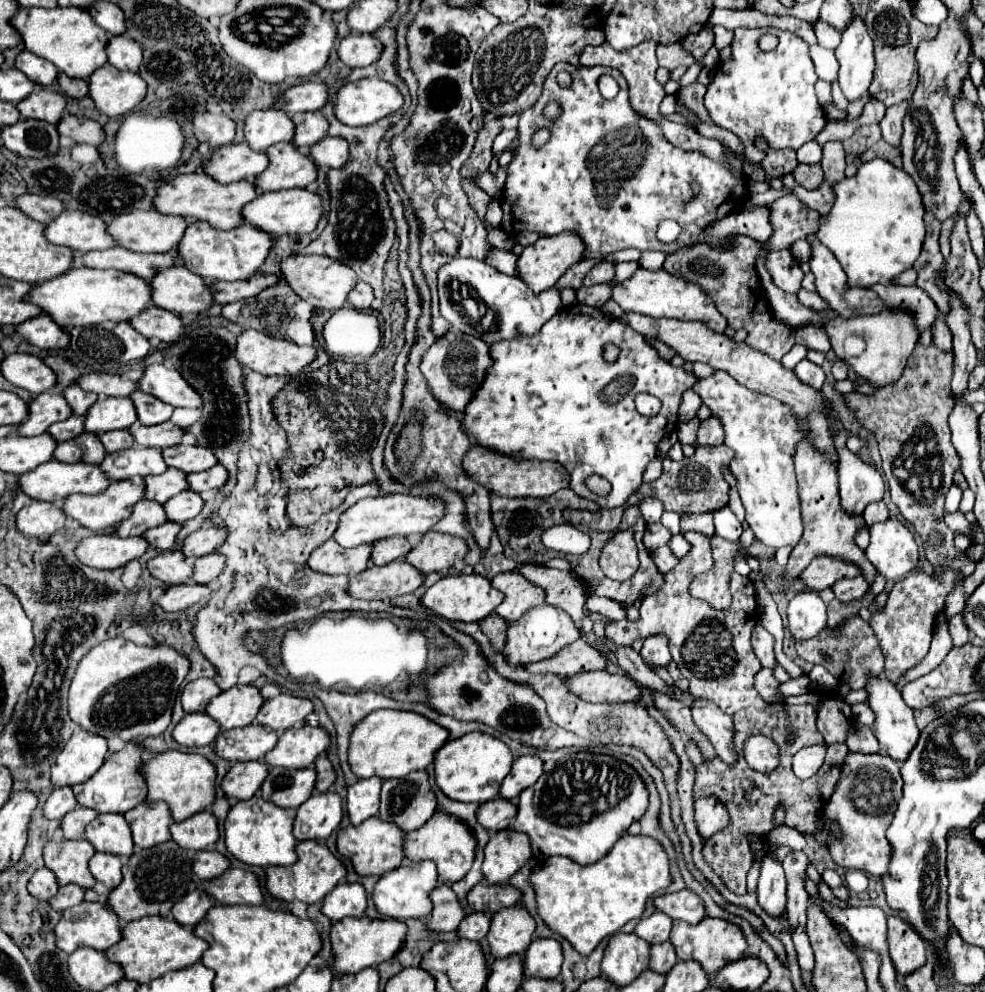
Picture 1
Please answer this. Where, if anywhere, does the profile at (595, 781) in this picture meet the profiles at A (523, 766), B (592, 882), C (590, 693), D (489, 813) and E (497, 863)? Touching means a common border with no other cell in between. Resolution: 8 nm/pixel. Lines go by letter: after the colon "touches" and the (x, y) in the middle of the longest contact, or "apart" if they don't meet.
A: touches (528, 786)
B: touches (584, 864)
C: apart
D: touches (514, 814)
E: touches (527, 836)

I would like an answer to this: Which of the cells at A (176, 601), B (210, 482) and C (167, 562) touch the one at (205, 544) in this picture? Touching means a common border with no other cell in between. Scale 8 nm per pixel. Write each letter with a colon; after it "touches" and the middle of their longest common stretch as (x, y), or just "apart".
A: apart
B: apart
C: touches (184, 556)

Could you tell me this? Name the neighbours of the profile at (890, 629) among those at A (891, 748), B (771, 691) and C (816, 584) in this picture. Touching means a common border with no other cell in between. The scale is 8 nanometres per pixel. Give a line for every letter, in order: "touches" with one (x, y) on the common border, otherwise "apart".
A: touches (889, 680)
B: apart
C: apart

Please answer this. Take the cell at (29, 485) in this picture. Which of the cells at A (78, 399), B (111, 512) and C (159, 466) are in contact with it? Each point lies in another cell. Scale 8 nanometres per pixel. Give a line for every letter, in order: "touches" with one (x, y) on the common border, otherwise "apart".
A: apart
B: touches (84, 493)
C: touches (104, 474)

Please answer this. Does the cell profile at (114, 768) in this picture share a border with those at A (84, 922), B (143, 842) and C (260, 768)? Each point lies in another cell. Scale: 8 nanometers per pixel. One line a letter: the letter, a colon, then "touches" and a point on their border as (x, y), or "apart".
A: apart
B: touches (134, 806)
C: apart

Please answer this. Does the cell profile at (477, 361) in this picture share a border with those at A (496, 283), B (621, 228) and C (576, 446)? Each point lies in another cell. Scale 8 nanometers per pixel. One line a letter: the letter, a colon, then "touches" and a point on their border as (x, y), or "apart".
A: touches (470, 334)
B: apart
C: touches (483, 378)

